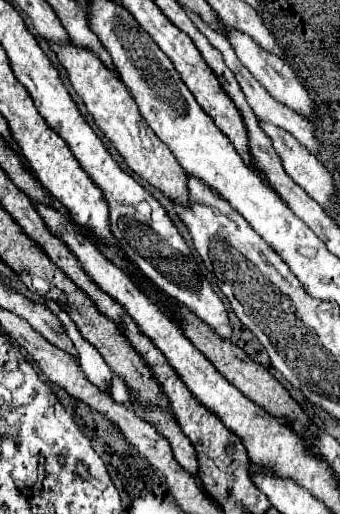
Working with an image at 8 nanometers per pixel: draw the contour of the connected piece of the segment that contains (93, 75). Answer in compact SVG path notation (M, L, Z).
M73 43L69 45L51 45L51 49L57 53L61 65L69 73L69 81L75 89L75 93L83 99L87 111L93 115L97 127L105 133L105 137L115 145L115 149L123 155L127 165L145 181L149 181L153 187L161 189L169 199L173 199L179 205L189 205L189 187L187 179L189 175L183 171L183 167L177 163L175 155L171 155L169 147L161 143L161 139L151 131L147 121L141 117L137 103L129 95L127 87L115 77L113 71L103 67L91 51L83 51L75 47Z

